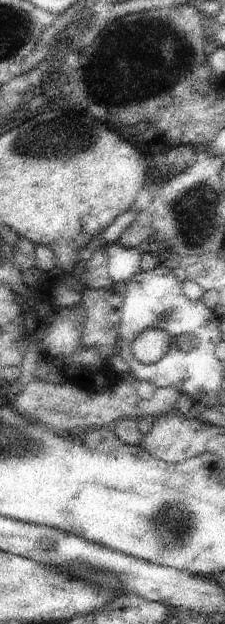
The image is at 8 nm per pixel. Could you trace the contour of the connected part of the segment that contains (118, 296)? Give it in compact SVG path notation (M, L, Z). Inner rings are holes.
M125 282L113 284L111 288L93 290L85 288L83 304L86 310L86 324L83 330L83 346L95 346L105 360L115 353L120 343L119 326L126 296Z

